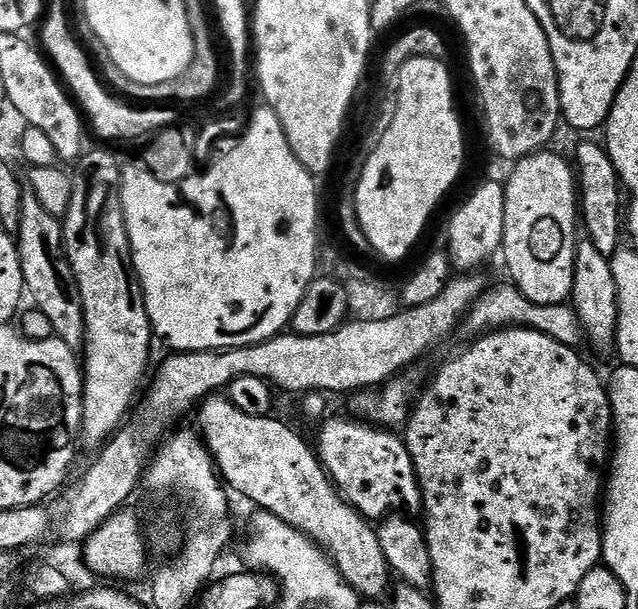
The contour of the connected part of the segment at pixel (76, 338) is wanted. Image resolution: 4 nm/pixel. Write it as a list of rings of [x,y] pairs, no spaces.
[[[31,184],[21,188],[21,223],[16,239],[16,251],[20,254],[24,289],[32,297],[31,305],[50,320],[55,337],[74,351],[84,349],[86,340],[86,316],[82,308],[82,292],[78,292],[78,280],[64,251],[64,224],[46,208],[34,192]]]

